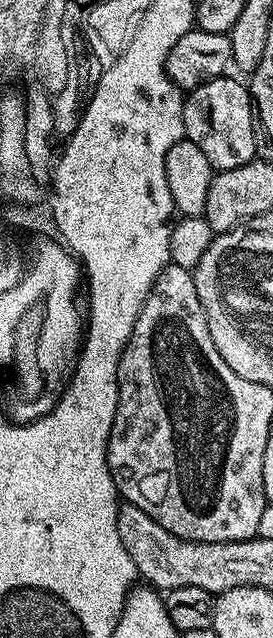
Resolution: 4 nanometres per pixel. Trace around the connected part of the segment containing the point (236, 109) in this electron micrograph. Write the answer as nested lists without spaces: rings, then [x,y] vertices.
[[[233,75],[216,77],[207,83],[203,83],[197,89],[192,90],[184,98],[185,106],[183,107],[183,127],[185,128],[185,137],[207,159],[212,163],[214,170],[230,169],[231,167],[243,167],[243,163],[254,160],[257,152],[255,151],[255,131],[253,130],[253,120],[251,119],[251,99],[249,90],[244,84],[241,85],[236,81],[238,78]]]

